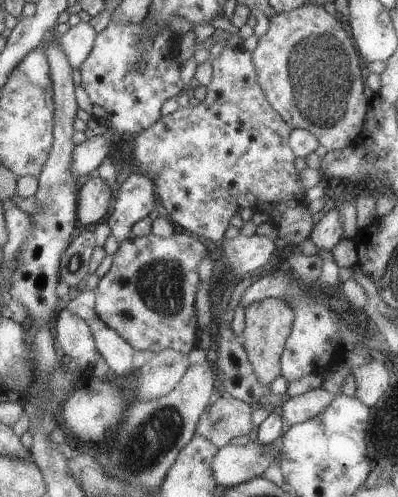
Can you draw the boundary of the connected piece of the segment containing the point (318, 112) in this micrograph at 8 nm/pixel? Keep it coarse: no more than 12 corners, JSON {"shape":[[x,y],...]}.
{"shape":[[303,4],[251,51],[265,100],[327,151],[362,132],[361,58]]}

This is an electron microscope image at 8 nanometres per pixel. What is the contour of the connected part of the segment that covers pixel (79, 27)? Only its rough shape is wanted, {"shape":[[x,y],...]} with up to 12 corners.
{"shape":[[78,22],[59,35],[72,68],[91,52],[96,32]]}

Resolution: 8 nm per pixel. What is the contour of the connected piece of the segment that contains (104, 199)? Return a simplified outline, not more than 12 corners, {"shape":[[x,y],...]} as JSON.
{"shape":[[95,173],[76,192],[77,220],[91,226],[111,202],[111,189]]}

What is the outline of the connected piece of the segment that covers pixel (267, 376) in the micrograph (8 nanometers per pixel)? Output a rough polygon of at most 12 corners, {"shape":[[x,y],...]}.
{"shape":[[286,299],[244,308],[241,342],[263,386],[281,374],[291,332]]}

